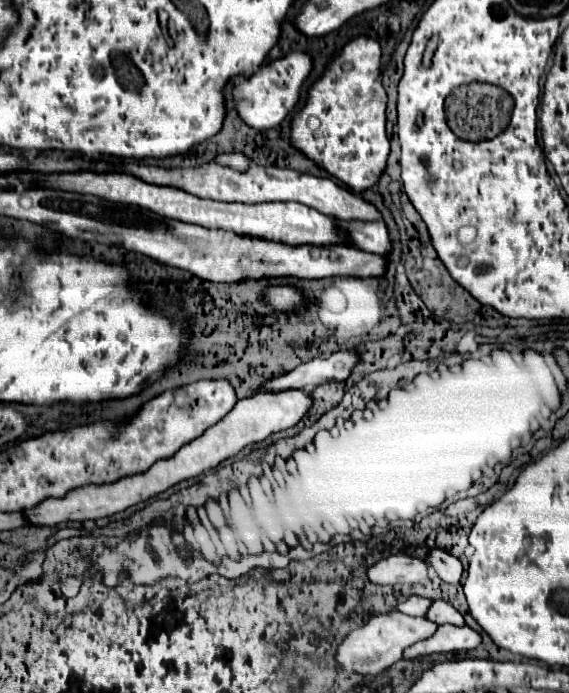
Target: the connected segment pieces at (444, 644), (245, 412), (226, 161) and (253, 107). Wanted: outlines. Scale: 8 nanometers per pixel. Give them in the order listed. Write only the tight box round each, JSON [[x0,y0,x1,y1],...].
[[404,625,482,659],[24,389,310,527],[214,153,252,173],[234,51,312,129]]

